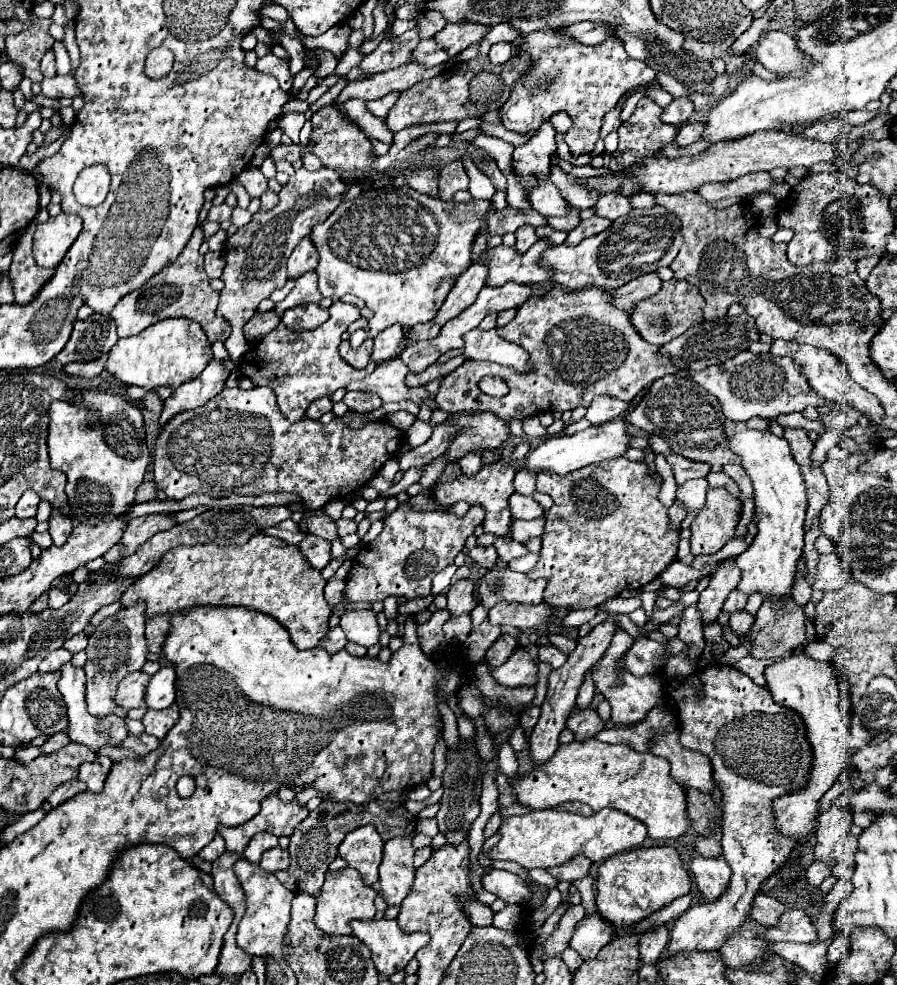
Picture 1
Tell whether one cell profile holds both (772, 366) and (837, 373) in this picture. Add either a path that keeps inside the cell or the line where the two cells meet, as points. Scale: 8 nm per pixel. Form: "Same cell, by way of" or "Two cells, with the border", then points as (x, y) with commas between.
Two cells, with the border (771, 352), (778, 357), (791, 357), (798, 365), (801, 365), (812, 389), (816, 390), (820, 397), (829, 399), (835, 402), (836, 405)

